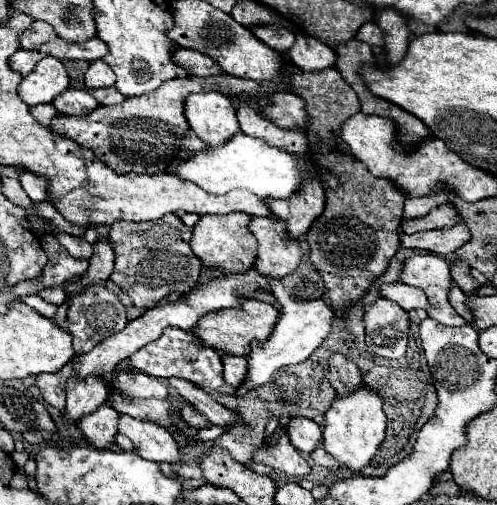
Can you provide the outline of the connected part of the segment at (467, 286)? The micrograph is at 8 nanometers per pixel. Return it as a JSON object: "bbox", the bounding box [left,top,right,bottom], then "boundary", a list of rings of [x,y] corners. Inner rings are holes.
{"bbox":[451,261,481,297],"boundary":[[[465,261],[453,263],[451,275],[453,275],[455,285],[457,285],[463,293],[467,293],[469,297],[475,297],[475,295],[477,295],[477,289],[479,289],[481,285],[471,277],[471,269],[469,269],[469,265],[467,265]]]}

